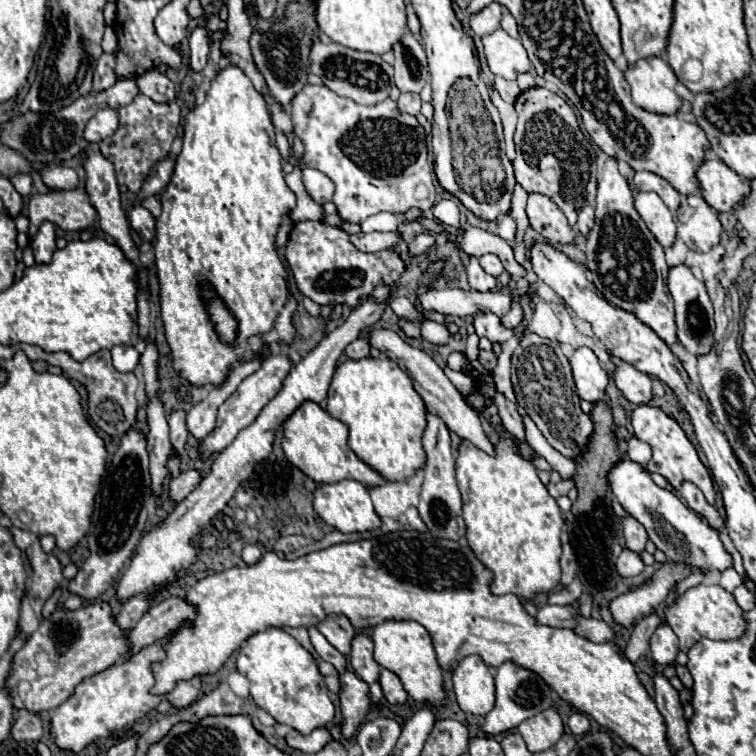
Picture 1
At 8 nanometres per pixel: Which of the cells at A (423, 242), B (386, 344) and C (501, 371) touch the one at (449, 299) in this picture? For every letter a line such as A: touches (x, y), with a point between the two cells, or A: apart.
A: apart
B: apart
C: apart

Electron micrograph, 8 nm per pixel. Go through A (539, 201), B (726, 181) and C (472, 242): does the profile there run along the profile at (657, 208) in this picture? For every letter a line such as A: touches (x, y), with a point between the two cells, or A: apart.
A: apart
B: apart
C: apart

